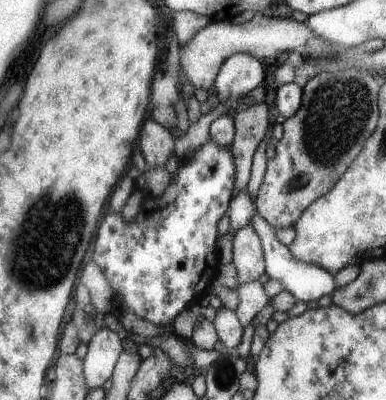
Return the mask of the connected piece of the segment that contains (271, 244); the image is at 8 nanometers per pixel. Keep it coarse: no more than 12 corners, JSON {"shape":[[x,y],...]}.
{"shape":[[253,212],[248,224],[261,240],[265,273],[296,301],[335,290],[334,277],[295,261],[275,228]]}

